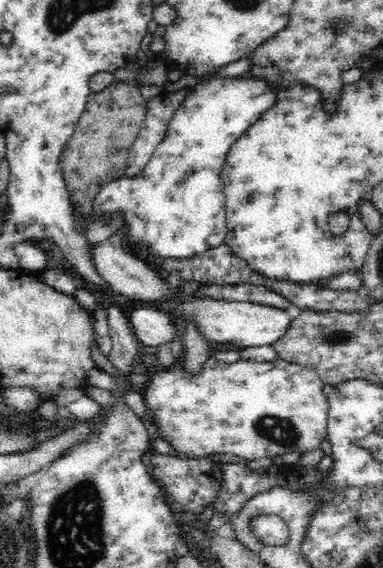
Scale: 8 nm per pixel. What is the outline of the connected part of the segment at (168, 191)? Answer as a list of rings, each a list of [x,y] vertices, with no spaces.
[[[246,74],[236,78],[214,78],[210,82],[200,82],[188,88],[184,102],[178,106],[174,117],[168,122],[166,136],[156,146],[149,163],[132,179],[124,176],[104,184],[94,198],[95,214],[102,216],[121,212],[123,214],[121,229],[127,230],[124,232],[125,242],[137,251],[140,248],[147,248],[159,258],[187,260],[220,246],[228,232],[226,195],[221,181],[222,167],[226,164],[231,144],[234,144],[255,120],[260,119],[264,112],[276,104],[278,90],[271,88],[267,82],[268,80],[263,78],[252,78]]]

